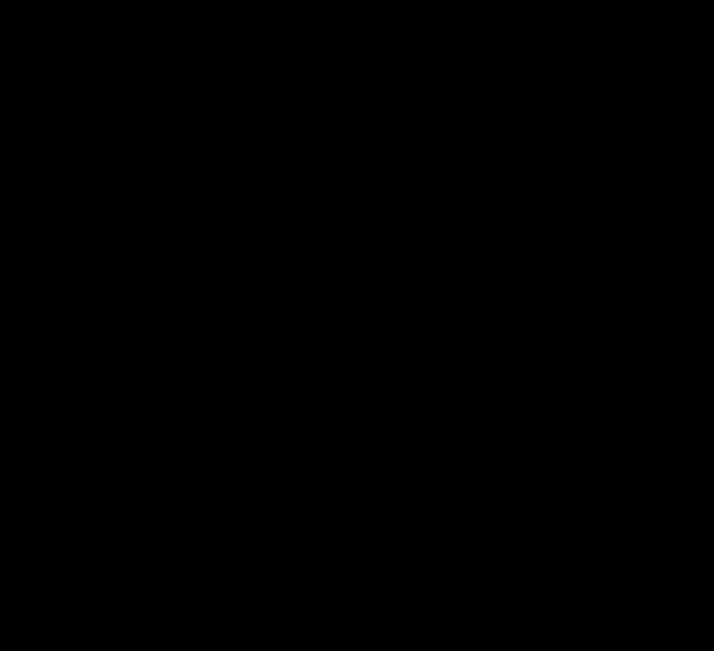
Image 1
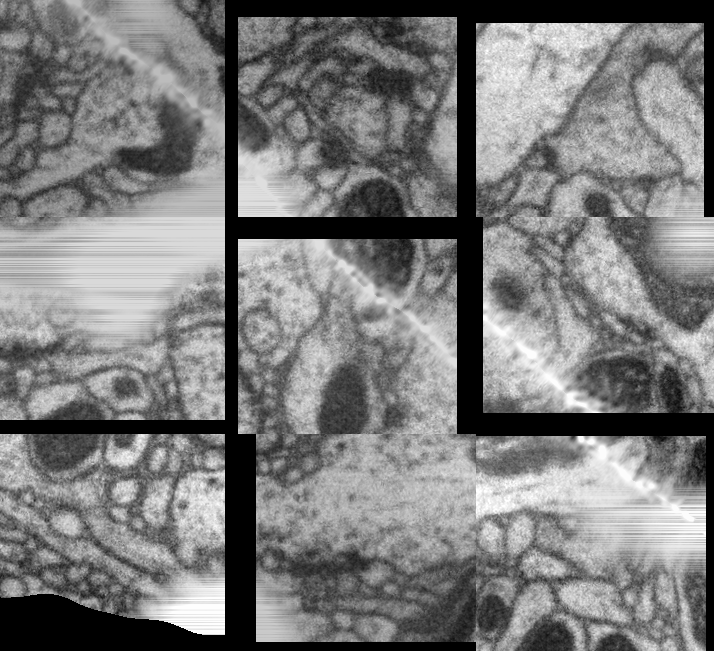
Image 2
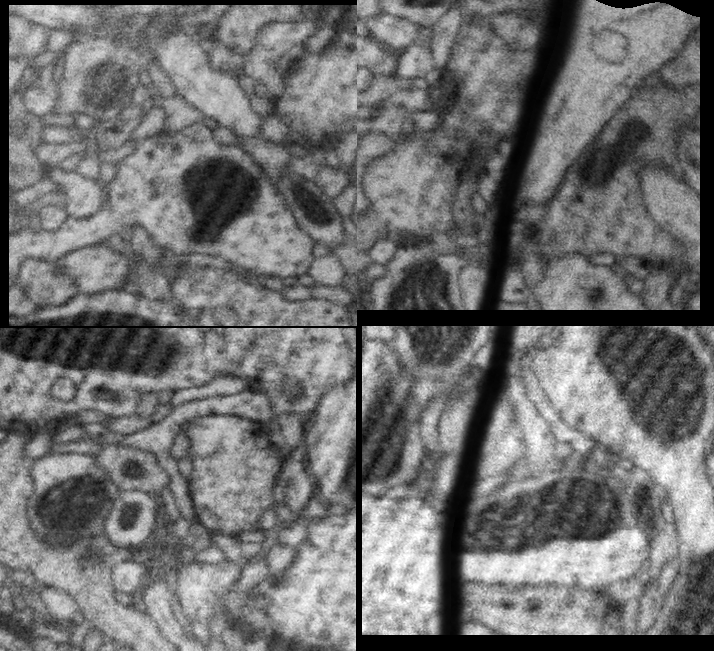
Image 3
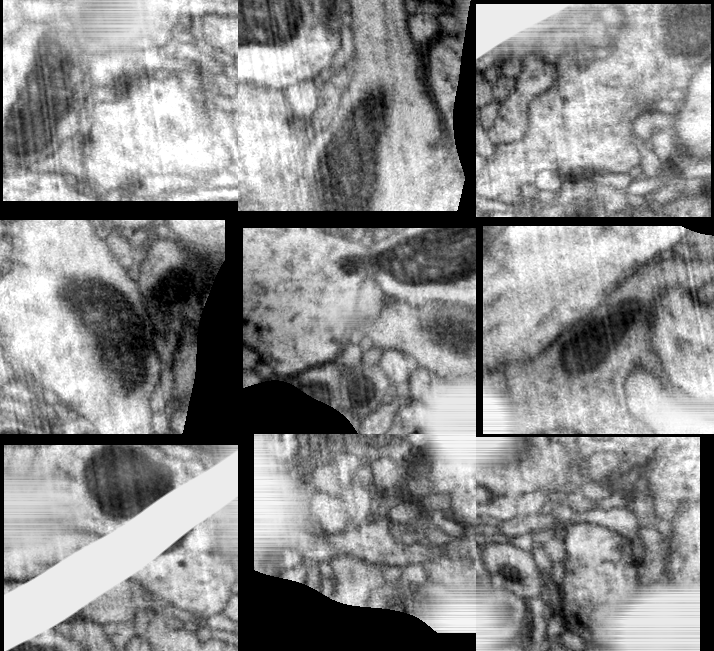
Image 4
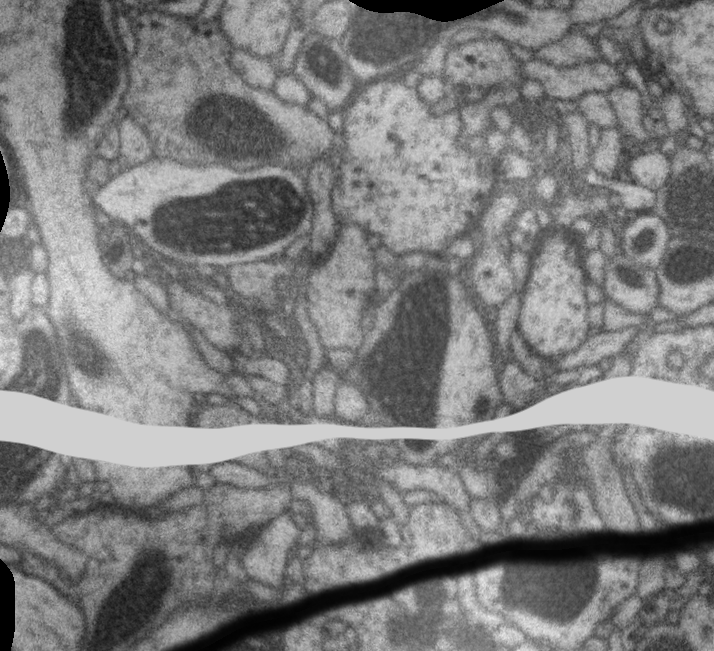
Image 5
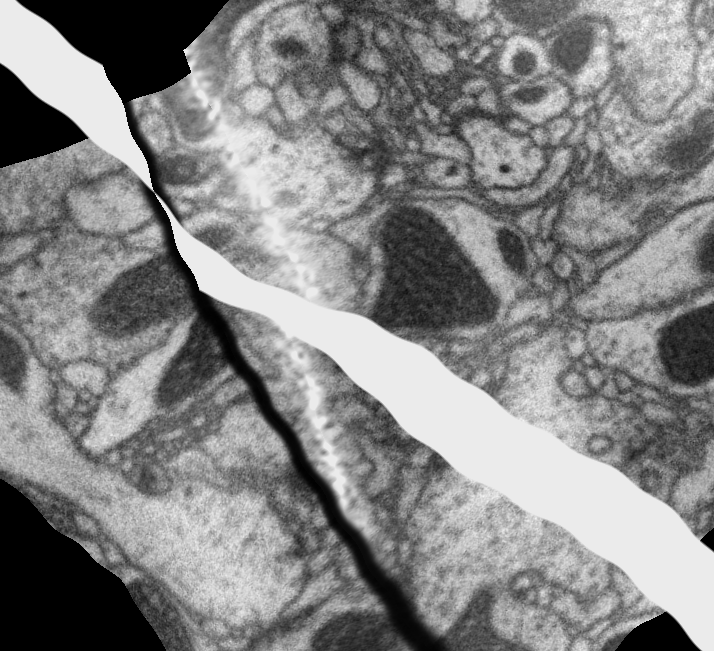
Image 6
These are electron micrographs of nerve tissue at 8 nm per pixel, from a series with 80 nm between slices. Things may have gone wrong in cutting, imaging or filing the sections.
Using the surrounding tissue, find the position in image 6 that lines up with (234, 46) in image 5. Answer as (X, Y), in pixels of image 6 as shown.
(101, 235)

